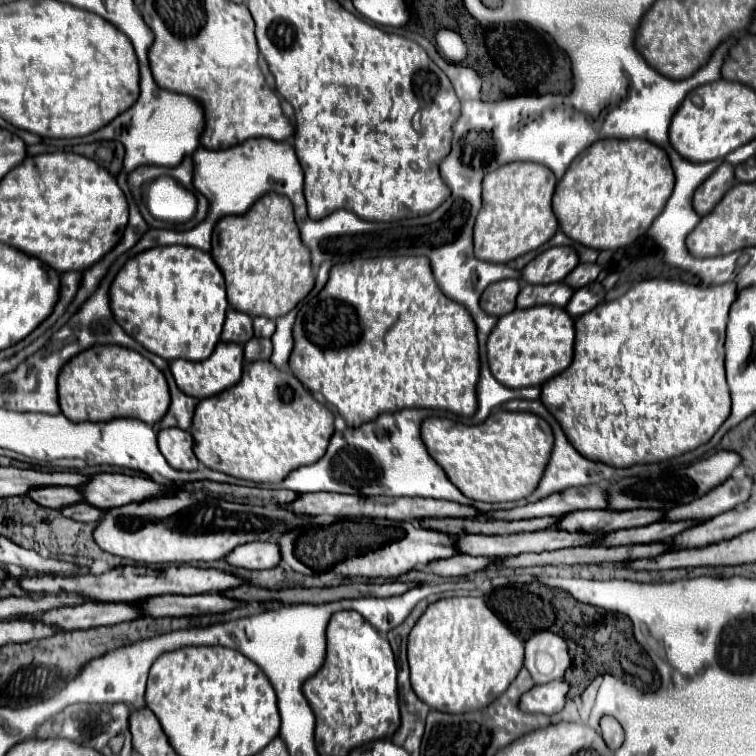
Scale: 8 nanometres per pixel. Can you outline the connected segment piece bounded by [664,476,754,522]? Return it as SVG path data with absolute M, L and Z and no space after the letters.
M744 476L742 480L732 480L728 478L720 486L712 488L708 494L702 498L696 498L690 504L676 506L664 514L664 520L698 520L706 522L722 512L728 512L736 508L738 504L746 502L754 490L752 478Z

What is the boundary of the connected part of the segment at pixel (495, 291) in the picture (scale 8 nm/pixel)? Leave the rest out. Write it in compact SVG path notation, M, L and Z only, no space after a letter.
M500 280L484 290L480 306L484 312L492 316L504 316L516 308L518 292L520 292L518 280Z

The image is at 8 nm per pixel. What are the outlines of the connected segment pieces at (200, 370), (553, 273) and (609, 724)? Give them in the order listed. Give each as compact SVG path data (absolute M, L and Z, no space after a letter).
M218 342L216 350L212 352L210 358L202 360L202 362L190 362L190 360L172 360L170 362L170 372L176 380L176 384L180 386L180 390L184 390L184 394L192 394L194 398L208 398L214 396L230 386L234 386L240 376L242 376L242 360L244 360L244 352L238 344L228 344L228 342Z
M568 246L548 248L530 260L522 270L522 280L528 284L562 282L578 264L578 254Z
M602 716L600 728L602 728L602 738L604 738L606 746L610 750L618 750L622 746L622 742L624 742L624 730L618 724L618 720L612 718L612 716Z

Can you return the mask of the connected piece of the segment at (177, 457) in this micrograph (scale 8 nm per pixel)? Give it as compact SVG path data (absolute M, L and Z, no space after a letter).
M186 430L158 432L158 448L176 470L196 470L200 464L192 452L192 436Z

